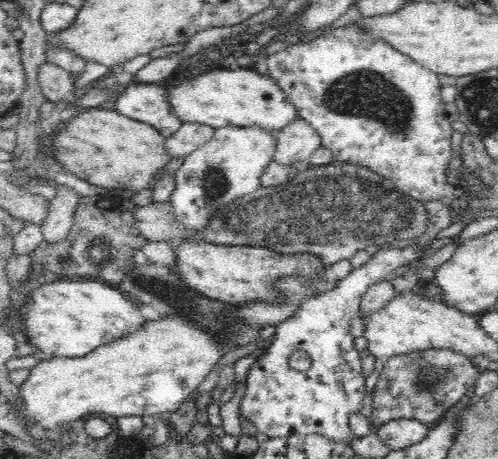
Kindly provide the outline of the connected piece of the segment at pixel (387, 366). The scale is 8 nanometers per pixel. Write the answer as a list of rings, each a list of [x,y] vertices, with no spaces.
[[[430,348],[385,360],[371,395],[373,428],[403,418],[416,419],[424,424],[436,423],[448,408],[471,394],[475,387],[480,371],[469,358],[450,348]]]

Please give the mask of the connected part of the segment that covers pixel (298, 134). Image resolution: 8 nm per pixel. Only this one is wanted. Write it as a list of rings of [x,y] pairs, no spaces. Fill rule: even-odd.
[[[299,117],[283,130],[276,131],[275,136],[276,150],[272,161],[279,164],[309,161],[314,151],[322,146],[320,135],[310,123]]]

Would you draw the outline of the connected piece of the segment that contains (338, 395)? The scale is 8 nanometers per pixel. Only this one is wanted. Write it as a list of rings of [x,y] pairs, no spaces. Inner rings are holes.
[[[408,243],[400,248],[378,251],[367,257],[364,263],[354,267],[345,278],[338,279],[329,291],[303,302],[291,317],[284,319],[275,327],[275,339],[248,372],[246,391],[239,410],[244,419],[250,420],[252,422],[250,424],[256,426],[261,438],[319,434],[338,442],[346,441],[346,443],[350,443],[355,438],[348,425],[348,416],[352,412],[359,412],[362,408],[367,390],[364,386],[366,378],[362,374],[362,358],[360,352],[354,347],[355,337],[350,333],[350,322],[359,314],[362,297],[368,292],[370,286],[389,278],[401,266],[419,260],[428,248],[430,246],[420,249],[418,244],[412,246]],[[296,350],[304,350],[312,359],[308,370],[295,370],[288,363],[290,356]]]

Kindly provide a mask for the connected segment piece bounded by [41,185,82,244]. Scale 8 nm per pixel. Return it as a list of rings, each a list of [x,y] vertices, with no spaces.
[[[58,185],[56,188],[56,198],[50,201],[50,212],[41,224],[44,241],[49,244],[57,244],[68,236],[76,207],[82,198],[80,193],[66,186]]]

